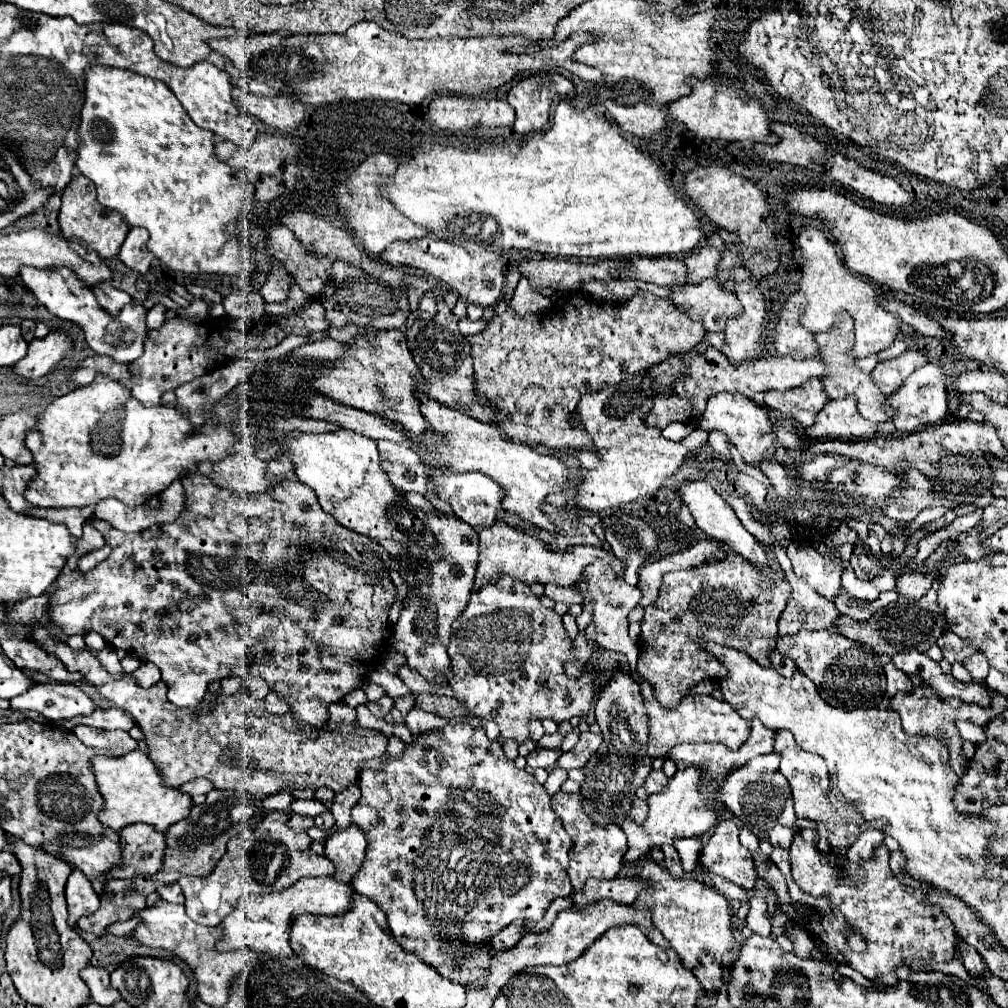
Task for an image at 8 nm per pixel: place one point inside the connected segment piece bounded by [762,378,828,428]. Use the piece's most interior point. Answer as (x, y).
(802, 404)

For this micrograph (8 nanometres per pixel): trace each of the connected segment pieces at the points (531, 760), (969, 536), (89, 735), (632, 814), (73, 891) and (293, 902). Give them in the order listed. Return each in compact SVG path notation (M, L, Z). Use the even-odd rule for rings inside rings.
M542 748L542 750L532 750L526 760L528 760L528 766L532 768L548 768L548 766L554 766L556 760L560 758L560 750L548 750L548 748Z
M978 526L968 530L968 532L964 532L964 534L958 534L958 544L960 544L960 548L962 548L962 552L964 552L964 556L968 560L978 560L978 558L988 554L988 548L984 548L980 544L980 530L978 530Z
M76 726L74 734L86 746L114 750L114 756L124 756L138 748L138 742L134 738L130 738L130 734L124 730L96 730L96 728L90 730L88 726Z
M636 800L634 806L632 806L632 810L626 816L632 818L632 820L636 820L636 822L642 822L646 818L646 802L644 800Z
M74 868L66 884L68 900L68 926L76 928L82 916L90 916L100 906L100 896L95 892L90 880Z
M308 876L300 878L294 886L282 890L282 892L270 892L270 894L250 894L242 896L238 906L222 920L222 938L216 942L218 952L228 950L254 950L258 954L284 958L292 956L290 945L290 928L294 924L294 918L300 914L340 914L348 910L352 886L342 886L342 882L334 882L330 876Z

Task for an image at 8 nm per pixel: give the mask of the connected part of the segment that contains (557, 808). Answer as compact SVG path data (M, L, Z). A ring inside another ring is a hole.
M558 792L552 796L552 808L562 818L564 828L574 842L574 846L570 850L570 870L568 870L574 890L582 890L582 882L586 882L586 878L596 878L596 880L616 878L616 874L622 868L622 858L626 852L626 834L622 832L622 828L616 824L598 826L584 812L583 799L580 794L564 794L564 792Z

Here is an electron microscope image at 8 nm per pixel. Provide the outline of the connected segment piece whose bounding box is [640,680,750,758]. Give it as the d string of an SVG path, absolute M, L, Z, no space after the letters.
M646 680L640 682L640 694L648 712L648 754L652 758L666 758L666 754L682 742L720 742L730 750L738 750L750 736L750 722L738 718L738 712L728 702L718 702L706 694L692 694L686 696L674 710L666 710L654 698L654 688Z

